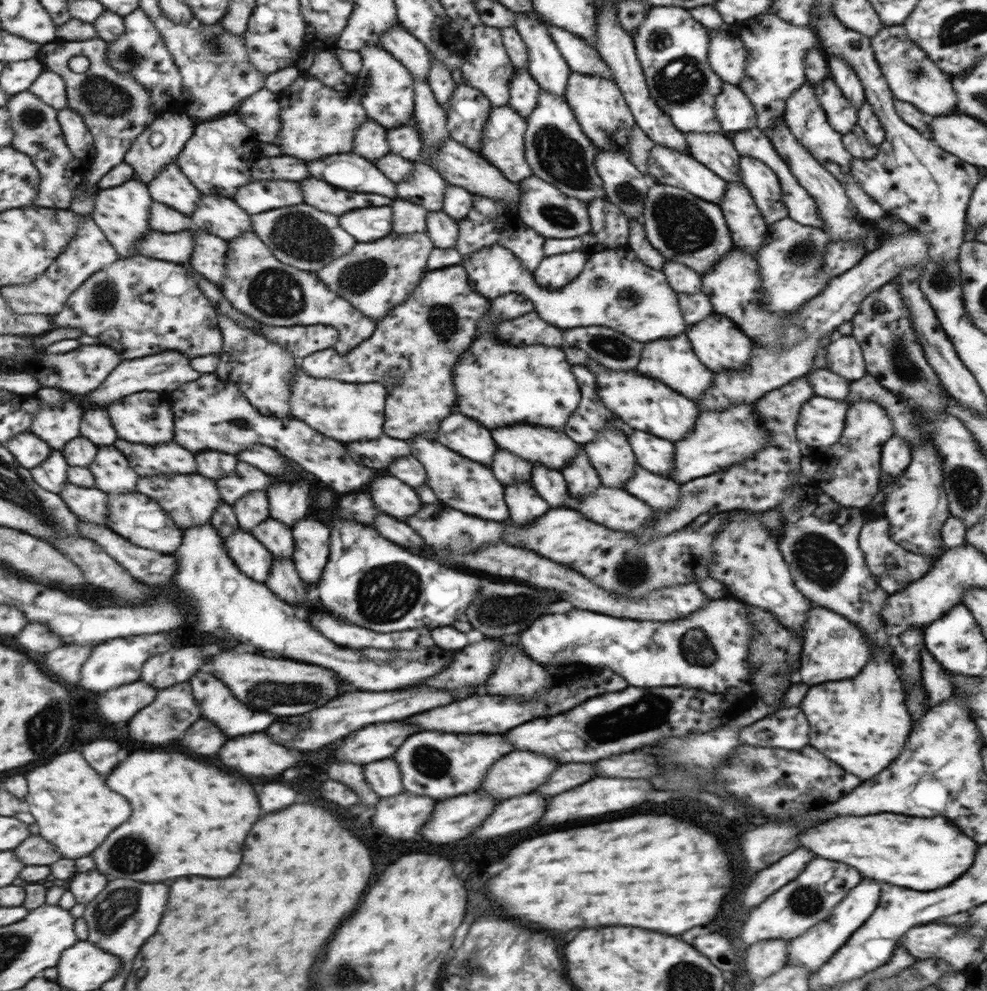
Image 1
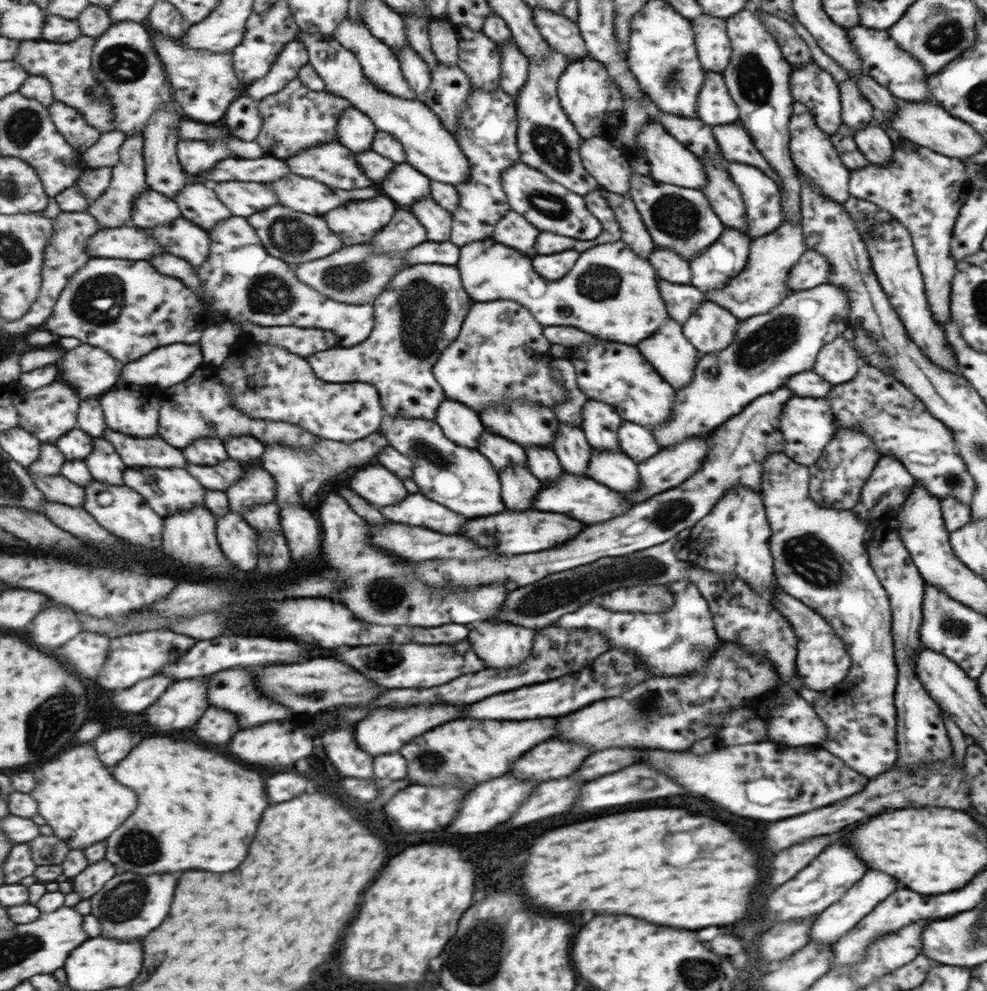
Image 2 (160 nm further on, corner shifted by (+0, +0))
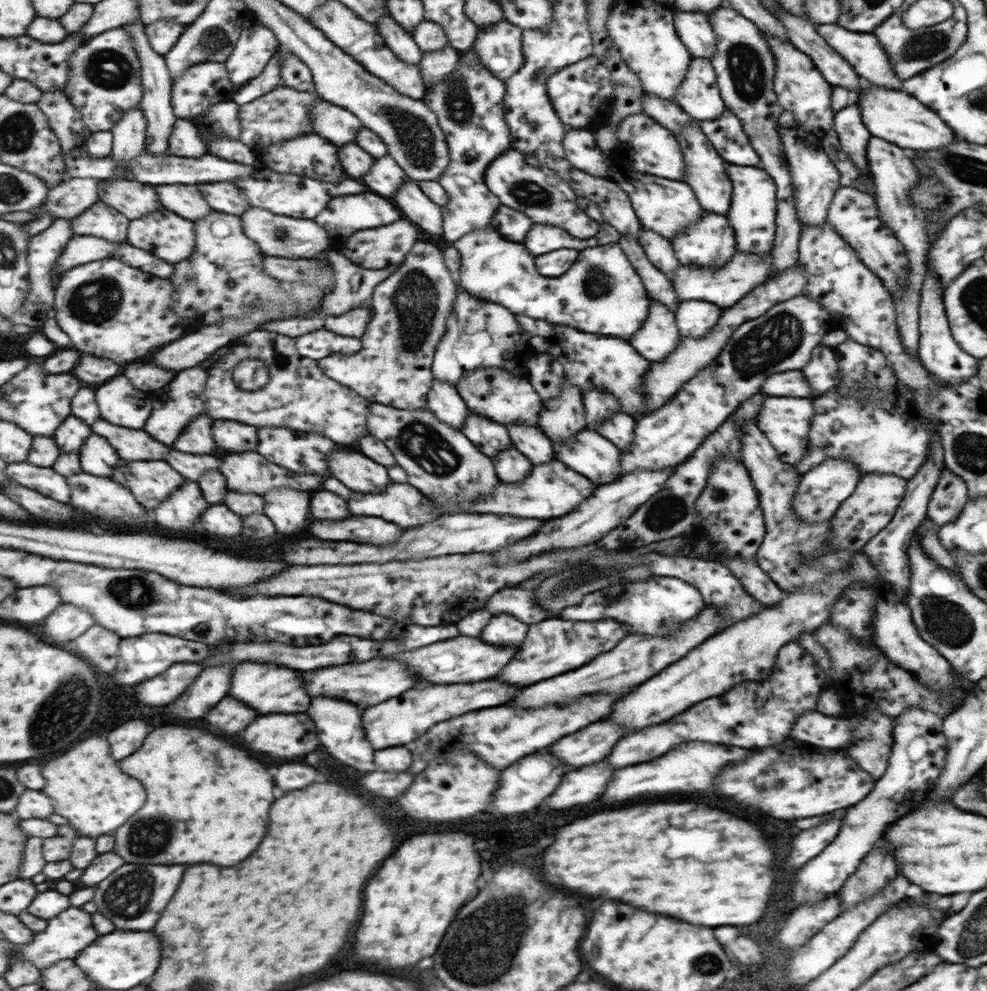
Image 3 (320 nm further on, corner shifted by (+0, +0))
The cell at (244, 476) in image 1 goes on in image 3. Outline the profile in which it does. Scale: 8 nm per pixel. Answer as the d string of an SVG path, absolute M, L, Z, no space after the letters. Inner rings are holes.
M171 448L166 458L175 470L191 480L201 480L201 476L207 473L207 470L219 468L218 471L220 471L223 468L223 464L219 462L221 458L219 456L199 456L199 454L193 456L193 454L183 454L180 450Z

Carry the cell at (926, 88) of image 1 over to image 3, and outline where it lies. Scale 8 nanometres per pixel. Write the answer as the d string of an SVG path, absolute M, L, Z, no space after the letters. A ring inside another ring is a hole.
M836 23L822 24L816 28L816 33L824 40L841 58L847 61L857 77L861 78L866 84L887 88L887 90L901 91L903 81L897 78L891 61L889 61L887 51L876 35L872 33L858 33L857 31L845 30L843 26Z

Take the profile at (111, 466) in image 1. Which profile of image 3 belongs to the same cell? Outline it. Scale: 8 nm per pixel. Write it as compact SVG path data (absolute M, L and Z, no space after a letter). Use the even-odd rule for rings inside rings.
M93 432L79 453L85 472L104 477L111 477L114 466L122 459L104 436Z

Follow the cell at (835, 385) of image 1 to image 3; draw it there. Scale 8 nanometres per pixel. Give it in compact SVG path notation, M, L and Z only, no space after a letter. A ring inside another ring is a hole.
M800 370L772 374L765 380L760 392L767 397L809 398L810 388Z

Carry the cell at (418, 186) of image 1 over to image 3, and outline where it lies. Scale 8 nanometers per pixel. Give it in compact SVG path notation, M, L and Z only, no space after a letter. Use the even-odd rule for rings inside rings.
M387 155L376 158L369 172L360 181L367 184L371 192L391 198L400 182L407 179L410 180L397 163Z

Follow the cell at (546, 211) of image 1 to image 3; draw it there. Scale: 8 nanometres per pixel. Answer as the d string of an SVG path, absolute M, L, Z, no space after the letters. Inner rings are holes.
M511 148L501 153L485 170L485 183L505 207L523 212L535 224L561 226L575 238L589 238L597 234L600 225L583 214L577 204L578 195L556 172L547 168L540 159L527 156Z

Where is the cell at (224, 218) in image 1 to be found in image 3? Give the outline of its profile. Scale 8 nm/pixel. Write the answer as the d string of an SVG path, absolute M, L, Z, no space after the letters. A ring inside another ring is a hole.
M154 185L163 207L192 221L207 218L215 210L209 205L199 185Z

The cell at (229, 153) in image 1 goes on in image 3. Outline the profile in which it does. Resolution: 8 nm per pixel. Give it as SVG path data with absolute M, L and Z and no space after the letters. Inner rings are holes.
M180 119L176 122L176 129L169 147L171 154L178 157L198 159L210 153L208 144L197 129L194 120Z

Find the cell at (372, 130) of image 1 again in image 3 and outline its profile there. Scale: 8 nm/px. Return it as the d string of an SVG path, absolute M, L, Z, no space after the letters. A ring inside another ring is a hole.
M323 99L312 112L315 133L338 147L356 143L364 122L353 112Z

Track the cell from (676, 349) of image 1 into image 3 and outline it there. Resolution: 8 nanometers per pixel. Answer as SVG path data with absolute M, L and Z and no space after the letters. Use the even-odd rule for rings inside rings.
M650 297L647 320L627 341L650 363L658 363L677 350L680 340L674 314Z

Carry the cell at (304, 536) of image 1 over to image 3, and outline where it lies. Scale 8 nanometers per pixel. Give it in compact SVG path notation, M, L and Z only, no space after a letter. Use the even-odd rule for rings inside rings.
M283 486L264 497L267 502L264 514L275 522L279 532L289 536L303 534L311 514L311 502L307 492Z

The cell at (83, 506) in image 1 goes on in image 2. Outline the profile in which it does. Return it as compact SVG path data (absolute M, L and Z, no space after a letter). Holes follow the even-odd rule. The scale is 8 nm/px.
M32 475L32 479L51 502L77 508L87 504L88 495L85 487L79 486L76 482L71 482L66 476L35 477Z

